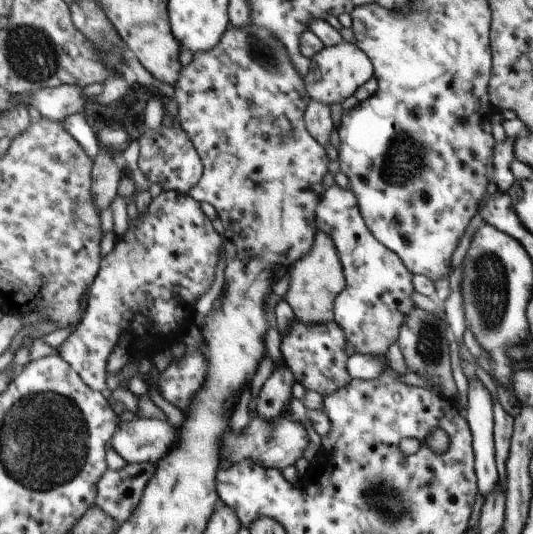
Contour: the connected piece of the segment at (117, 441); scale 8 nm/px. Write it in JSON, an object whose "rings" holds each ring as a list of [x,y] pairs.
{"rings":[[[138,416],[134,420],[120,420],[110,444],[127,464],[150,462],[156,465],[180,440],[177,427],[166,421]]]}

